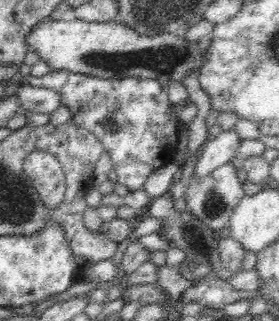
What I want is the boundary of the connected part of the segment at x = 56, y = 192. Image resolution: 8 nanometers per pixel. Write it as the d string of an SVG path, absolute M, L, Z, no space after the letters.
M33 150L24 160L24 171L47 208L55 208L63 200L65 175L54 154Z

